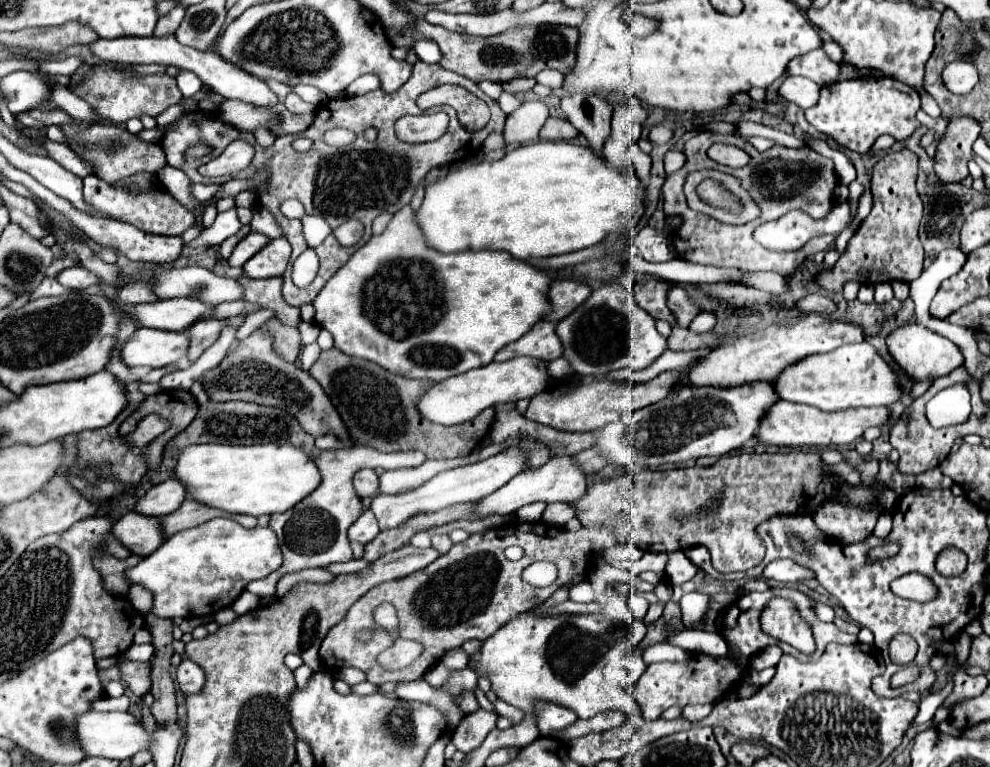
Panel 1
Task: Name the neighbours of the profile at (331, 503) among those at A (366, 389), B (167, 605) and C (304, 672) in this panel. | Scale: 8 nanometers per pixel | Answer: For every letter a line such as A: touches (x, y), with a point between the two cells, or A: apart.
A: touches (391, 451)
B: touches (282, 560)
C: apart

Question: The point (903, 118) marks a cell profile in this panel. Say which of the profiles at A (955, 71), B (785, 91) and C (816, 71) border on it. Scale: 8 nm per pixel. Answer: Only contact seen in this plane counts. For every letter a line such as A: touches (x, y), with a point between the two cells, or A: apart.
A: apart
B: touches (816, 100)
C: touches (828, 85)

